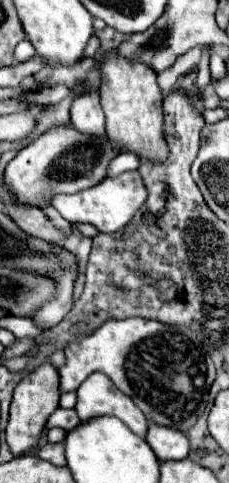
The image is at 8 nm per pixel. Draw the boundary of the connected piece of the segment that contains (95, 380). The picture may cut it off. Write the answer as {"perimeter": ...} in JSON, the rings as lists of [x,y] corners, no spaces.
{"perimeter":[[[100,372],[88,376],[78,388],[76,412],[82,422],[98,416],[116,416],[140,438],[146,438],[150,426],[144,412],[140,412],[136,404],[128,396],[124,396],[108,376]]]}

